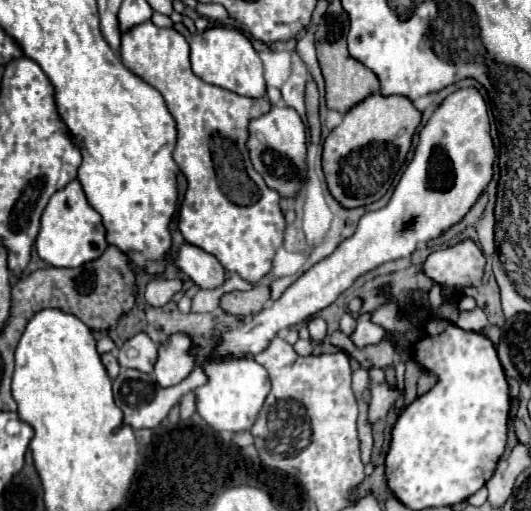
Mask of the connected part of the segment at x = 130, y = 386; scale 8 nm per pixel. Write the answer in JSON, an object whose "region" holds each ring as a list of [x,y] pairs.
{"region":[[[122,368],[120,374],[118,374],[118,378],[114,380],[114,400],[116,400],[116,404],[124,412],[124,422],[130,424],[134,430],[140,430],[140,428],[156,428],[168,416],[170,408],[174,404],[178,404],[180,398],[186,392],[196,390],[202,384],[206,384],[206,374],[200,368],[194,368],[186,380],[182,380],[180,384],[170,386],[170,388],[158,386],[158,382],[156,382],[156,378],[152,374],[144,374],[144,372],[138,372],[138,370]]]}

